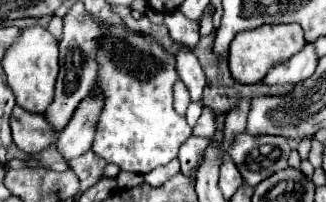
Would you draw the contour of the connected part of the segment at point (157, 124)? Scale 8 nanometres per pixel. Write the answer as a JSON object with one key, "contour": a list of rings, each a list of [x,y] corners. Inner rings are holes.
{"contour":[[[110,27],[98,49],[100,75],[92,89],[100,87],[106,95],[100,123],[94,137],[94,153],[116,163],[122,171],[144,175],[176,159],[180,145],[192,135],[192,127],[172,107],[172,85],[178,79],[174,55],[160,47],[152,37],[142,37],[128,27]]]}

